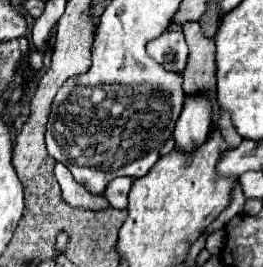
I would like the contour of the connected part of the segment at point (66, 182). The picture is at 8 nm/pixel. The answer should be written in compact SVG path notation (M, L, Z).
M55 163L55 179L57 179L59 187L61 187L63 199L69 205L85 207L85 209L103 209L103 207L109 207L109 203L105 199L101 199L101 195L93 195L83 185L79 185L63 163Z

